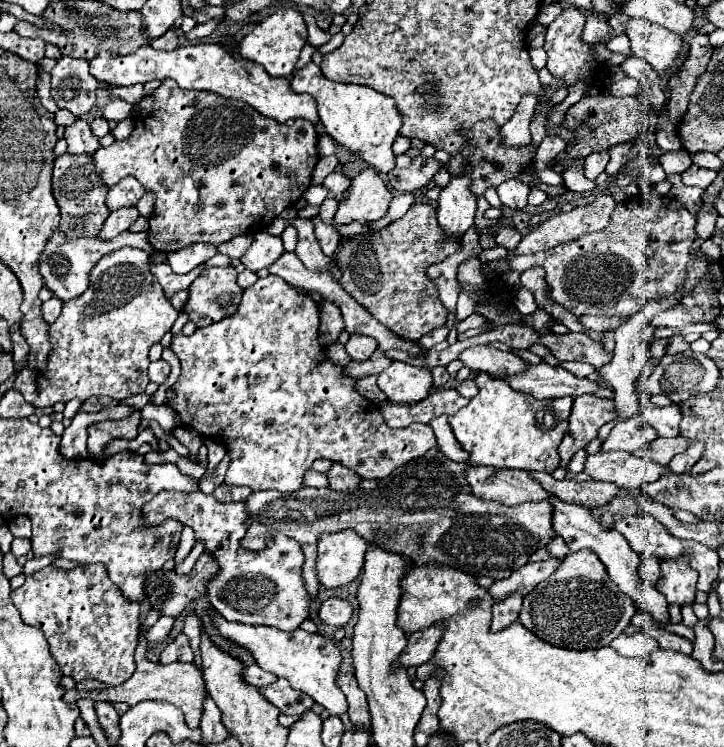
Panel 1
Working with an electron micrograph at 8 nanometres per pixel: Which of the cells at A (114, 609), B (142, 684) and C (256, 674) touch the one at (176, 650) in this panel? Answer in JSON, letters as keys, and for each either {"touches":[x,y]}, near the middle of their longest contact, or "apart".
{"A":"apart","B":{"touches":[175,661]},"C":"apart"}

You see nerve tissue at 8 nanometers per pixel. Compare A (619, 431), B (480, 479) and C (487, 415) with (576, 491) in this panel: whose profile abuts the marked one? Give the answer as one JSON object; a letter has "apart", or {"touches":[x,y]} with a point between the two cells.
{"A":"apart","B":{"touches":[540,484]},"C":{"touches":[542,471]}}

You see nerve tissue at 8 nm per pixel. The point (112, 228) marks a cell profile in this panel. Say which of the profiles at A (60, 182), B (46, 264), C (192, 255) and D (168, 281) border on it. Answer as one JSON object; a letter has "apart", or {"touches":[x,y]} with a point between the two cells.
{"A":{"touches":[102,224]},"B":{"touches":[112,238]},"C":"apart","D":"apart"}

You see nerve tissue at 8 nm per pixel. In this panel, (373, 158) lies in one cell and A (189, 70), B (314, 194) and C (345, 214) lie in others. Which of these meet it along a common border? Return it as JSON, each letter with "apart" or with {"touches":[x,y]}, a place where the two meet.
{"A":{"touches":[307,94]},"B":"apart","C":{"touches":[375,170]}}

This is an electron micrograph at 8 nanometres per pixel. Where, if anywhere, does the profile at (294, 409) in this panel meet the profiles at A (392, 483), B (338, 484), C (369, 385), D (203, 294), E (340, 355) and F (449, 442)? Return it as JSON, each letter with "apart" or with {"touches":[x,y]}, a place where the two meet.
{"A":{"touches":[408,462]},"B":{"touches":[349,468]},"C":{"touches":[365,396]},"D":{"touches":[226,316]},"E":{"touches":[331,360]},"F":{"touches":[433,434]}}

